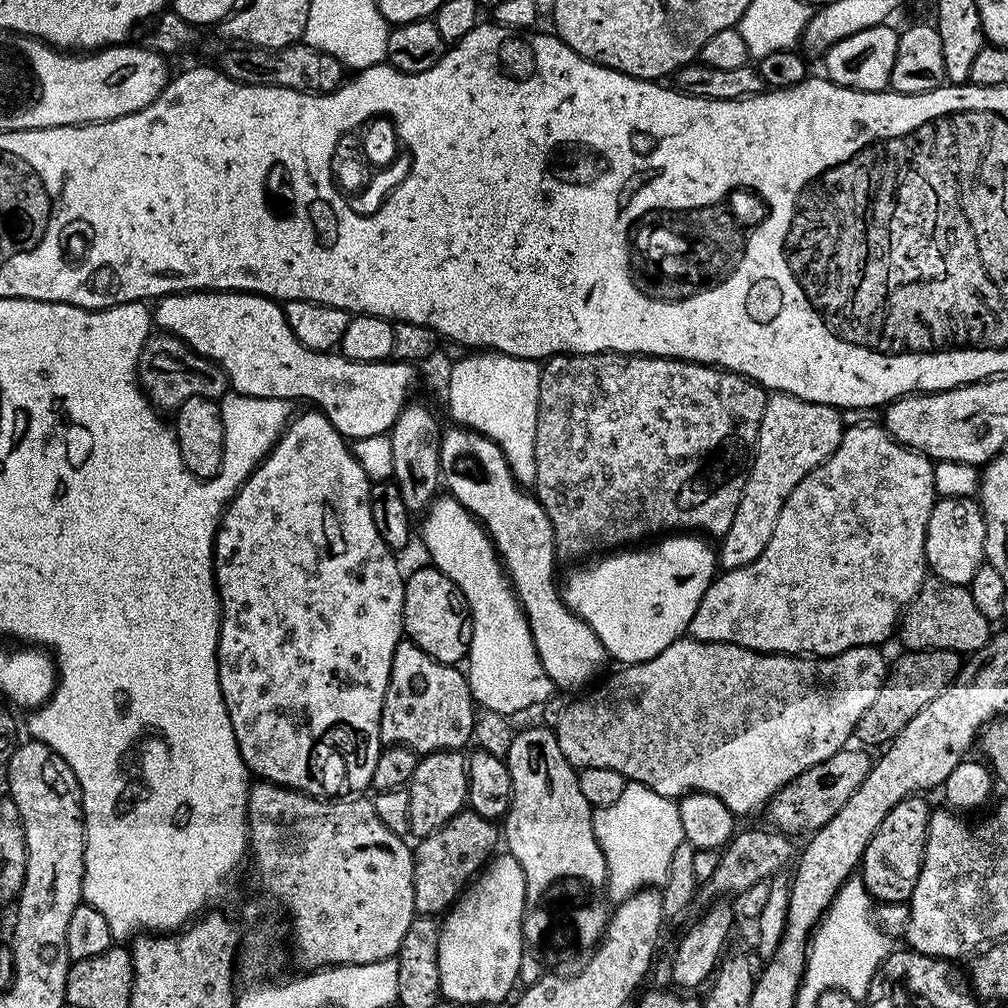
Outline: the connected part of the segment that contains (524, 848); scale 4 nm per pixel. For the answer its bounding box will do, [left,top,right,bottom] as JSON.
[502,726,609,948]

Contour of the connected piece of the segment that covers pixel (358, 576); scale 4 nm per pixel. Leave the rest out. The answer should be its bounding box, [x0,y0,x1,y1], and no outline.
[214,410,405,798]

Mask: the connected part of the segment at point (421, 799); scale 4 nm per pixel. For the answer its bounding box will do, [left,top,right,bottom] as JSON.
[406,751,468,838]

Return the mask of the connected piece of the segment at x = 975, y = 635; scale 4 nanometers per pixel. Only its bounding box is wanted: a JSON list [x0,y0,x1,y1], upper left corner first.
[898,578,990,654]

